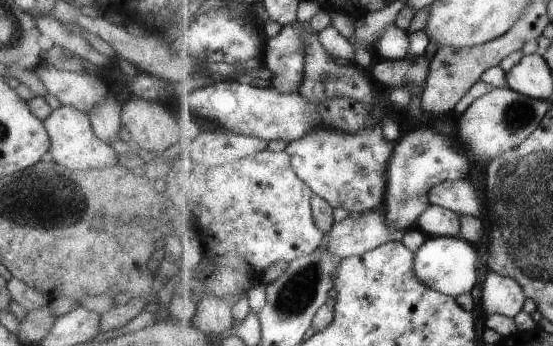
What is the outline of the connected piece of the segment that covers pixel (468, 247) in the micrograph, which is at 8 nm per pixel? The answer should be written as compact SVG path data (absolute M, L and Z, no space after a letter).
M430 236L415 253L415 270L417 276L428 287L440 293L458 297L470 293L478 285L478 265L481 252L464 237Z

